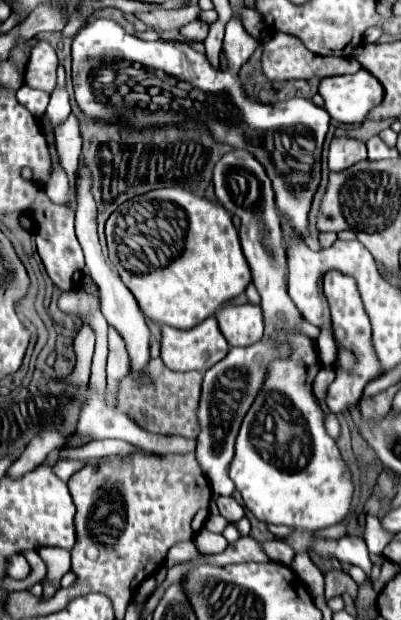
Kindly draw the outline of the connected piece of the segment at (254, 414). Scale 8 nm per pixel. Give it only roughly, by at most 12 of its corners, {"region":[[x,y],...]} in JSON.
{"region":[[316,342],[266,378],[230,478],[296,552],[360,566],[366,542],[312,534],[348,514],[354,486],[312,392]]}

